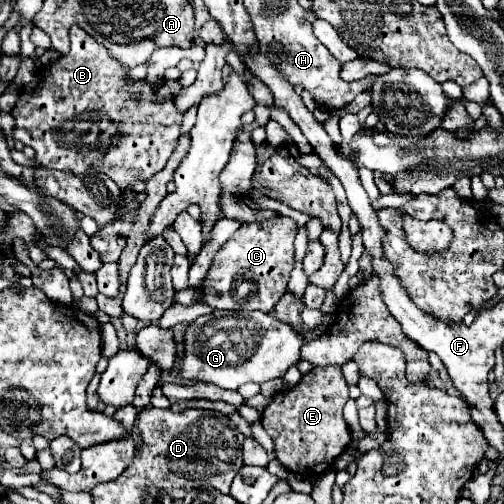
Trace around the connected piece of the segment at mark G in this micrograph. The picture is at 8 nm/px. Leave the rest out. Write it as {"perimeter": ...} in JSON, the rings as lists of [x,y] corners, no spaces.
{"perimeter":[[[214,310],[188,324],[184,332],[184,354],[178,360],[178,374],[184,380],[212,382],[228,390],[238,390],[248,382],[262,384],[272,378],[282,378],[292,364],[298,364],[302,342],[298,332],[272,314]]]}

